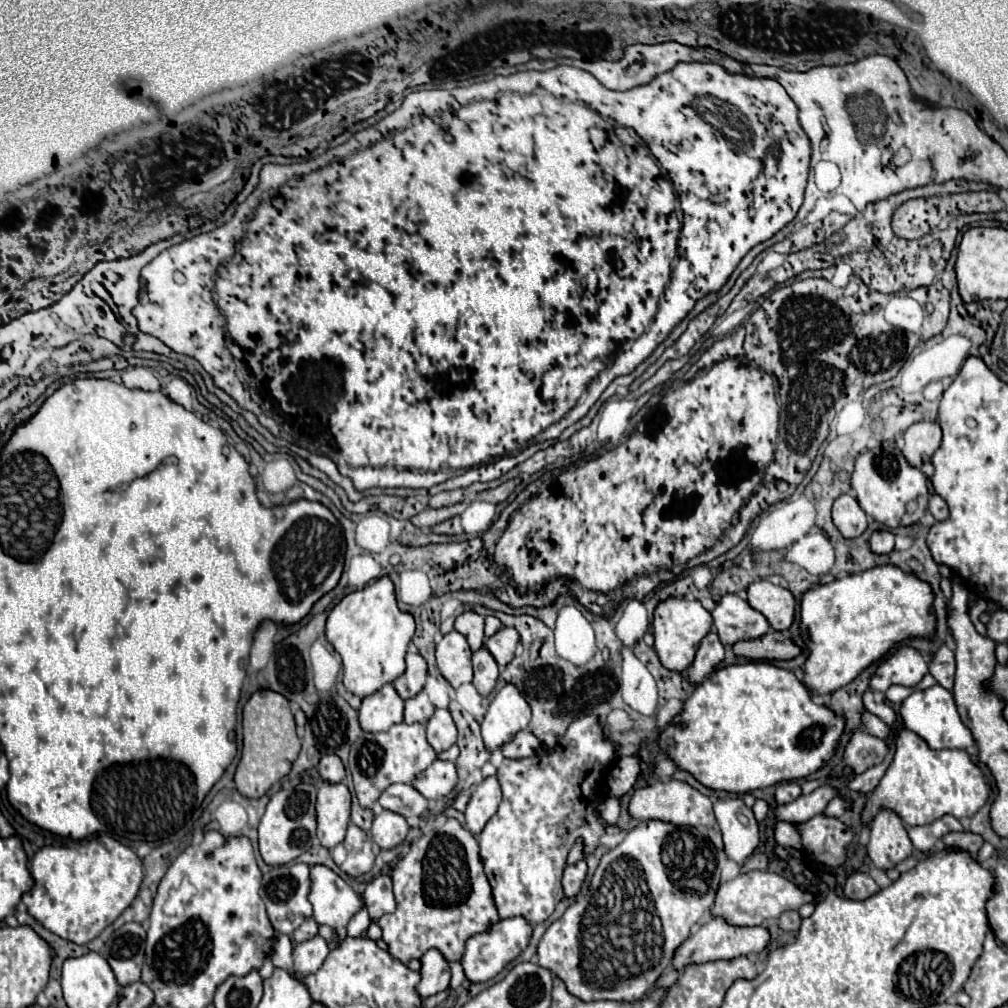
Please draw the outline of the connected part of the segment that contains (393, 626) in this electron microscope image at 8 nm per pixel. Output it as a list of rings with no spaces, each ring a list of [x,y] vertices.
[[[389,576],[347,594],[329,612],[325,636],[343,658],[343,684],[349,692],[365,698],[383,684],[405,672],[405,652],[415,632],[415,618],[399,610],[395,586]]]

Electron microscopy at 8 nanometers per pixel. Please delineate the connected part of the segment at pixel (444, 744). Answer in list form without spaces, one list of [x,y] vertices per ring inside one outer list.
[[[437,708],[425,726],[427,726],[427,740],[435,748],[435,752],[447,750],[449,746],[455,744],[457,728],[449,710]]]

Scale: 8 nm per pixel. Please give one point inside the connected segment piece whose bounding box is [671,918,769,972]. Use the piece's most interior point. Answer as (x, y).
(717, 940)

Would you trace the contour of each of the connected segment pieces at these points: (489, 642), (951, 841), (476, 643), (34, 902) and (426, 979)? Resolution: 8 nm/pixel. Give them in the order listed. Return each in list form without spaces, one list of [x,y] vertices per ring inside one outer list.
[[[503,626],[501,630],[497,630],[491,638],[485,640],[485,646],[487,650],[493,654],[493,658],[497,660],[497,664],[501,668],[505,668],[511,658],[515,656],[515,646],[519,642],[519,632],[515,628],[509,628],[509,626]]]
[[[949,832],[947,836],[943,836],[943,842],[945,842],[945,846],[955,846],[955,848],[967,850],[973,856],[977,856],[977,852],[985,840],[983,840],[983,836],[973,834],[973,832]]]
[[[463,612],[457,616],[455,630],[467,638],[473,652],[483,646],[483,618],[477,612]]]
[[[99,834],[71,846],[43,846],[31,862],[31,876],[35,884],[23,896],[29,914],[53,934],[87,944],[135,900],[143,880],[143,860],[129,846]]]
[[[429,950],[421,956],[421,982],[417,984],[417,994],[421,998],[429,998],[435,996],[443,990],[449,988],[449,964],[443,960],[443,956],[439,954],[439,950]]]

